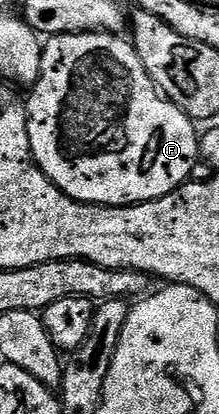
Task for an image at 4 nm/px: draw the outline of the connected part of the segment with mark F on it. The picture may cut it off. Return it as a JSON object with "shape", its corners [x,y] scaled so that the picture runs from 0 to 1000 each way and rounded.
{"shape":[[[352,77],[237,87],[205,99],[192,118],[192,157],[178,188],[132,215],[137,232],[119,242],[119,283],[128,285],[128,333],[137,336],[137,374],[174,408],[233,435],[301,473],[365,486],[374,493],[470,493],[484,502],[571,502],[580,493],[653,493],[712,478],[749,478],[776,464],[826,454],[868,435],[877,401],[913,394],[904,372],[904,331],[913,326],[890,292],[845,280],[808,256],[721,220],[694,188],[658,169],[639,140],[621,130],[607,104],[589,94],[516,77]]]}

